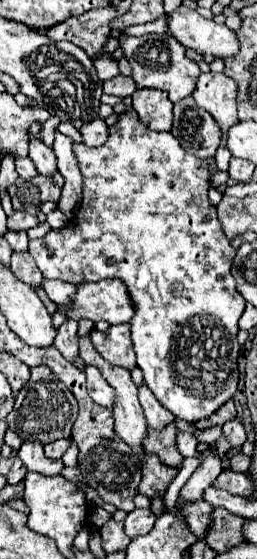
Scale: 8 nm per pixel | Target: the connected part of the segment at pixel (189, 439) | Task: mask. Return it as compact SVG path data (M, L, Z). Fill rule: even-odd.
M181 430L177 432L177 450L181 452L181 456L185 456L185 458L189 458L189 456L197 456L195 446L197 446L197 440L195 440L193 434L189 434L189 432L181 432Z

